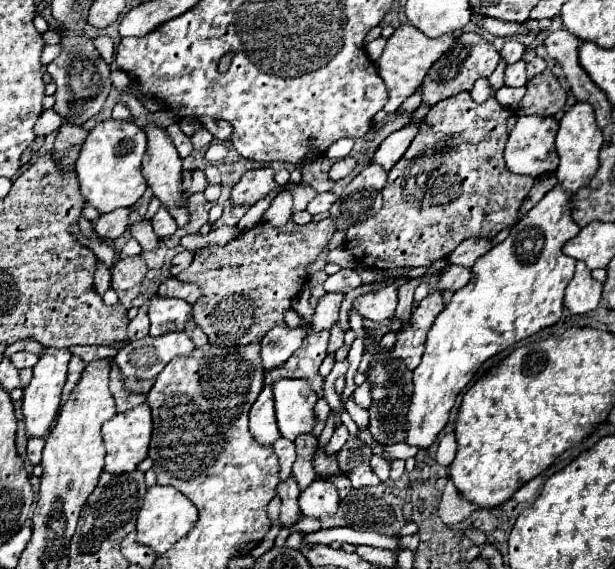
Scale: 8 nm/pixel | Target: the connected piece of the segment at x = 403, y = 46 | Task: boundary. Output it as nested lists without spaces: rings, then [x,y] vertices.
[[[402,25],[402,27],[398,27],[394,31],[394,35],[388,39],[388,43],[384,47],[382,57],[376,61],[378,75],[382,77],[382,81],[388,87],[388,93],[390,93],[390,99],[388,99],[388,103],[384,107],[386,113],[396,113],[398,107],[410,95],[416,93],[416,89],[422,85],[428,69],[452,47],[452,43],[454,43],[454,35],[452,33],[436,37],[436,39],[430,39],[420,29],[416,29],[412,25]]]

